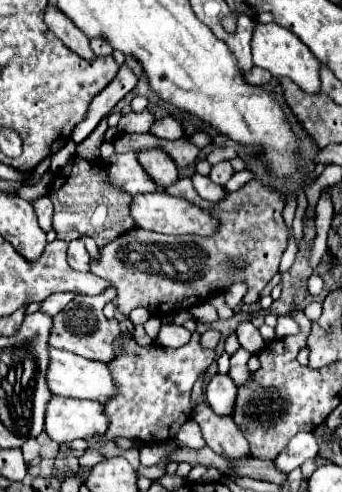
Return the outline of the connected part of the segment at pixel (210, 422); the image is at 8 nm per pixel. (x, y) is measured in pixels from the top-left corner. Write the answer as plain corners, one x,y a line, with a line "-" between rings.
201,403
197,407
197,413
193,415
193,419
199,423
207,445
215,453
221,453
229,459
251,455
243,433
237,429
237,425
233,423
231,417
217,415
207,403

